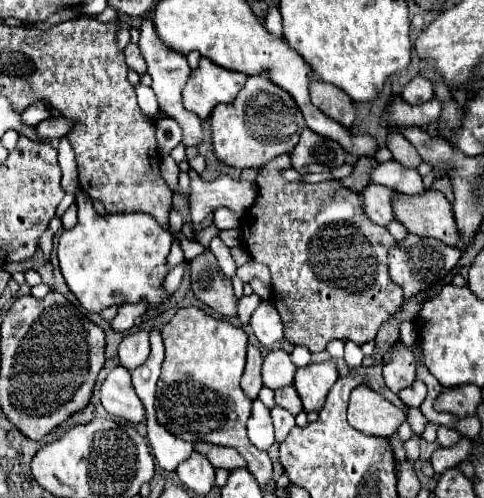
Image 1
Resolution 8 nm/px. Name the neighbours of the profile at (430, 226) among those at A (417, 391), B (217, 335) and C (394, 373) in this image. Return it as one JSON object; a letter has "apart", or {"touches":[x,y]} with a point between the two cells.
{"A":"apart","B":"apart","C":"apart"}

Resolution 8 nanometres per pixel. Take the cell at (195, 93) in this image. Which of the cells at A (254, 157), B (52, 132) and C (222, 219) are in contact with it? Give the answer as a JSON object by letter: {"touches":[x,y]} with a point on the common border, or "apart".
{"A":{"touches":[230,101]},"B":"apart","C":"apart"}

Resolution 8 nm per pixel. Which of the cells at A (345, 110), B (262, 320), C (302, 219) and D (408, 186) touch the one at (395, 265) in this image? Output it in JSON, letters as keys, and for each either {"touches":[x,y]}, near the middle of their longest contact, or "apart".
{"A":"apart","B":"apart","C":{"touches":[390,275]},"D":"apart"}

